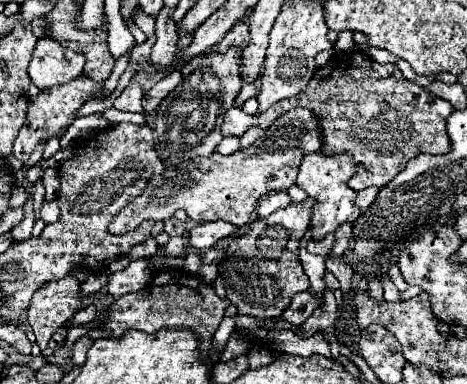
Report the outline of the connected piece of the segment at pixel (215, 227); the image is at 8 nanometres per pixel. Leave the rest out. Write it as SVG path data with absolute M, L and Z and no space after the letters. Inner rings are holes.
M216 220L216 222L204 222L200 226L196 226L194 230L190 230L188 234L188 244L198 248L198 250L206 250L218 244L218 240L232 236L238 230L238 226L224 222L224 220Z

